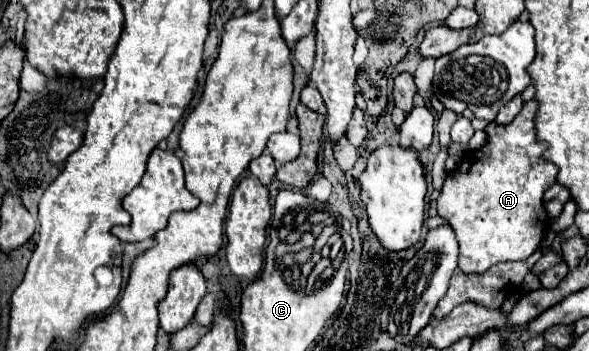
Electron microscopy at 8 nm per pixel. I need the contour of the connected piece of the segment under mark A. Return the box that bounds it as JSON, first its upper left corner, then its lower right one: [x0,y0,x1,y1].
[438,99,558,273]

